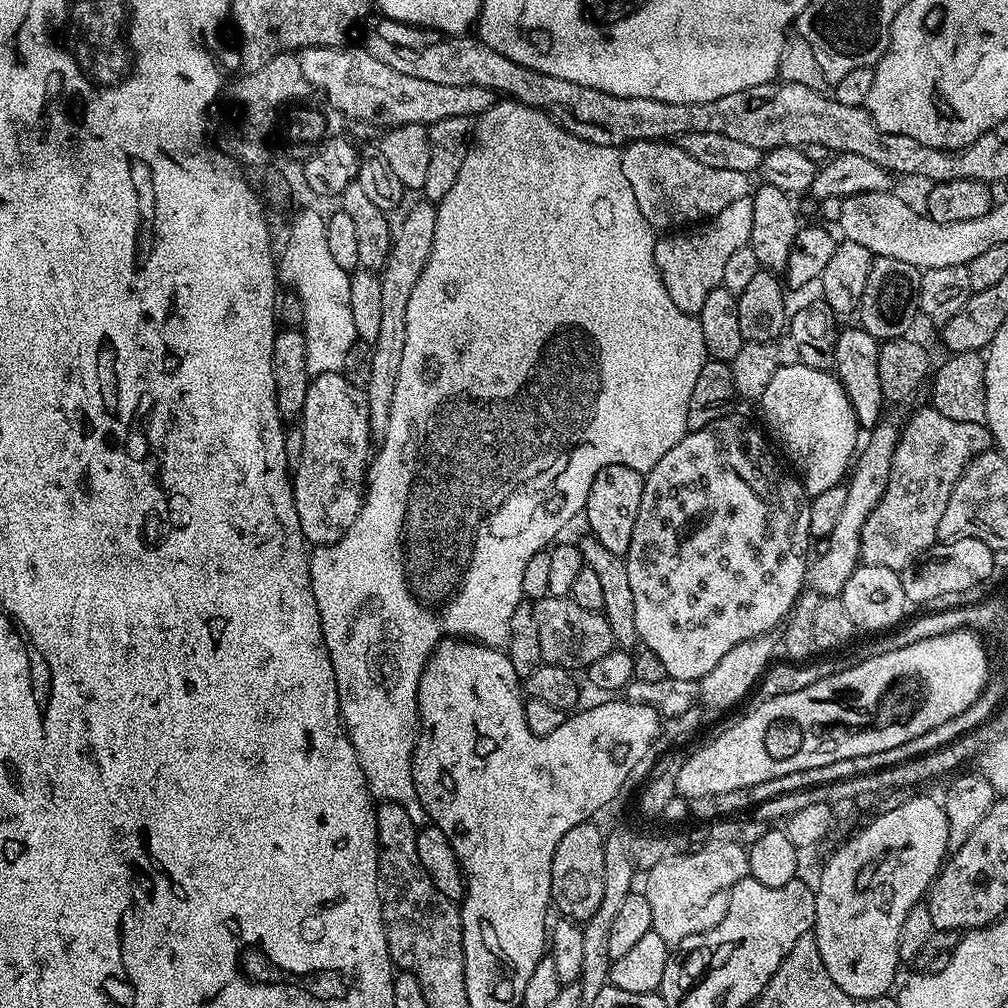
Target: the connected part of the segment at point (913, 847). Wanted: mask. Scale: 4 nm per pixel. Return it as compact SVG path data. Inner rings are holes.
M912 796L894 805L889 812L874 817L829 858L828 868L820 872L820 884L815 885L818 917L815 937L818 954L822 954L822 962L826 964L826 974L834 978L842 992L856 1000L868 1000L888 996L893 991L897 983L896 967L902 964L899 932L903 922L911 908L927 897L948 855L948 823L943 803L928 796Z

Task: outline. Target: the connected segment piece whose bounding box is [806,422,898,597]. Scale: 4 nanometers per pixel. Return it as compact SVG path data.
M880 422L867 433L868 441L863 441L858 455L850 469L850 475L846 480L846 503L842 505L842 514L838 517L838 523L834 530L826 538L828 549L820 557L811 561L806 573L807 583L811 591L820 593L821 597L839 596L846 586L846 578L854 574L856 565L861 563L860 539L862 538L862 526L866 526L866 518L878 506L882 494L886 490L886 482L890 478L890 466L894 458L896 441L898 439L897 425Z

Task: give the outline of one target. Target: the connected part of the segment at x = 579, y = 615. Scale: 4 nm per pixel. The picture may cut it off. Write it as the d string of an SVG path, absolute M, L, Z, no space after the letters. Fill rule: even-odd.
M544 596L533 603L535 621L538 622L541 658L545 664L557 664L568 668L568 656L588 656L595 658L605 656L613 651L614 641L610 622L604 617L603 611L595 612L578 606L568 596Z

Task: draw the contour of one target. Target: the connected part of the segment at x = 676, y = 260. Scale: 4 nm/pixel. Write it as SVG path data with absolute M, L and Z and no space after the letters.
M746 195L738 198L738 202L730 202L722 214L703 221L699 226L676 230L657 239L654 262L674 306L683 308L691 316L699 313L700 307L706 303L706 294L722 285L722 270L734 250L749 247L750 226L753 224L754 206L751 195Z

